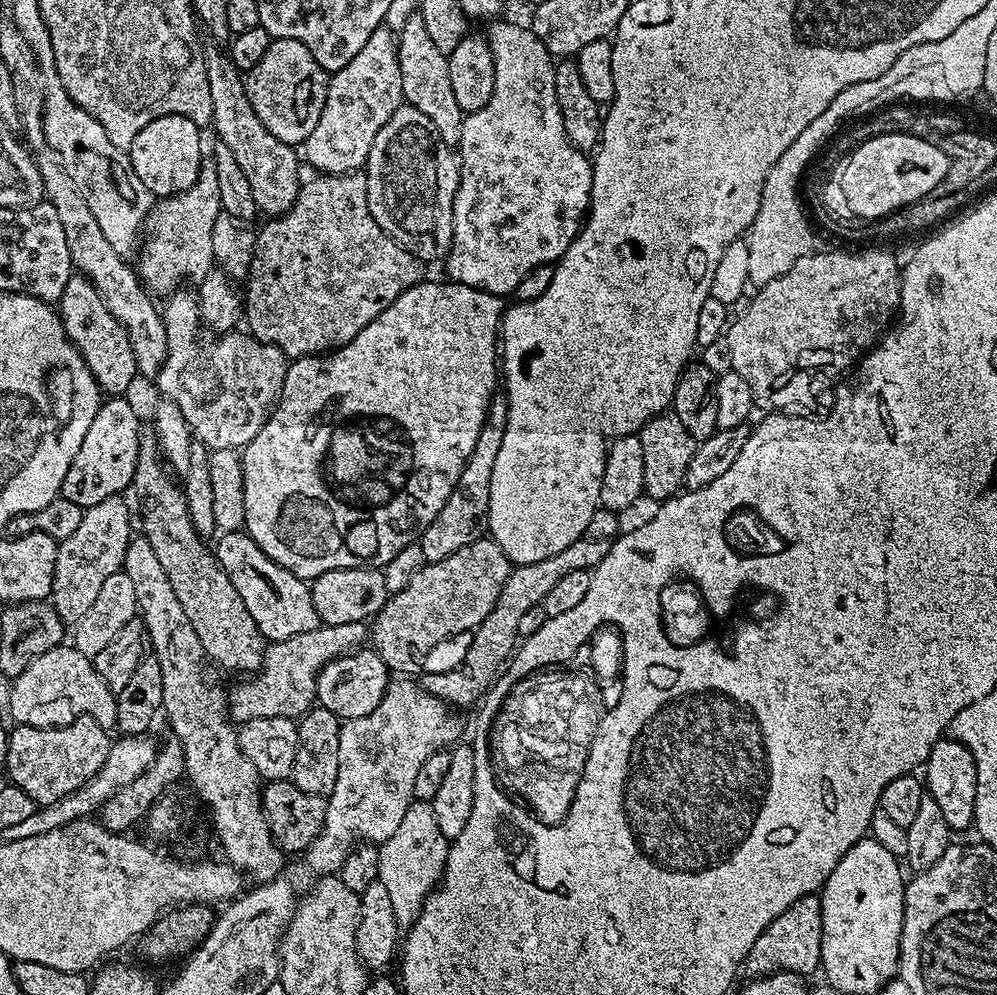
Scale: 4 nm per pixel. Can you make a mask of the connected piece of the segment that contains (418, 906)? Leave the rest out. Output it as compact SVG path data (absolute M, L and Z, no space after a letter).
M413 799L412 804L406 810L406 815L402 818L402 823L398 825L398 830L394 830L394 834L390 834L390 838L386 838L386 842L379 845L378 874L382 886L386 886L386 891L390 893L390 902L394 906L396 922L401 929L411 928L412 923L419 918L420 912L424 908L424 899L432 893L432 889L437 887L440 879L444 877L449 843L450 841L442 834L442 830L438 830L438 821L434 818L431 803L426 800Z

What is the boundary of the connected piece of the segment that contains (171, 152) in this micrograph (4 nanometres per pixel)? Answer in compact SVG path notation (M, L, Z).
M163 116L154 118L150 126L142 126L142 130L134 134L134 142L130 142L126 151L134 166L134 174L138 174L142 186L146 186L153 197L178 196L195 186L202 163L200 132L201 125L190 122L190 118Z

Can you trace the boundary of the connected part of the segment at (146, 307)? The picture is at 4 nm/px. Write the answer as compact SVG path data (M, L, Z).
M47 150L41 152L41 156L37 155L35 161L40 168L44 194L47 203L54 206L54 211L58 213L58 218L62 222L62 230L66 233L66 246L70 246L73 269L77 273L88 276L90 282L94 282L98 294L102 294L102 302L106 302L106 310L110 310L110 314L114 314L114 318L118 318L118 322L122 322L126 334L130 334L130 346L134 346L137 373L141 377L155 377L168 356L168 343L161 309L151 300L153 297L150 295L149 289L142 283L133 265L131 268L128 265L129 261L120 256L118 250L114 250L114 246L110 246L110 242L106 242L106 234L102 234L102 229L98 226L98 221L94 219L94 214L90 214L90 206L86 206L86 198L82 198L82 194L76 189L74 182L70 182L70 174L66 174L66 170L51 152Z

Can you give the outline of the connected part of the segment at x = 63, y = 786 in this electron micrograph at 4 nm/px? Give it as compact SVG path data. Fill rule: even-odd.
M79 716L61 728L31 728L22 724L8 733L8 753L3 767L8 771L7 779L26 790L36 805L57 803L102 770L113 741L109 729L98 726L89 716Z

